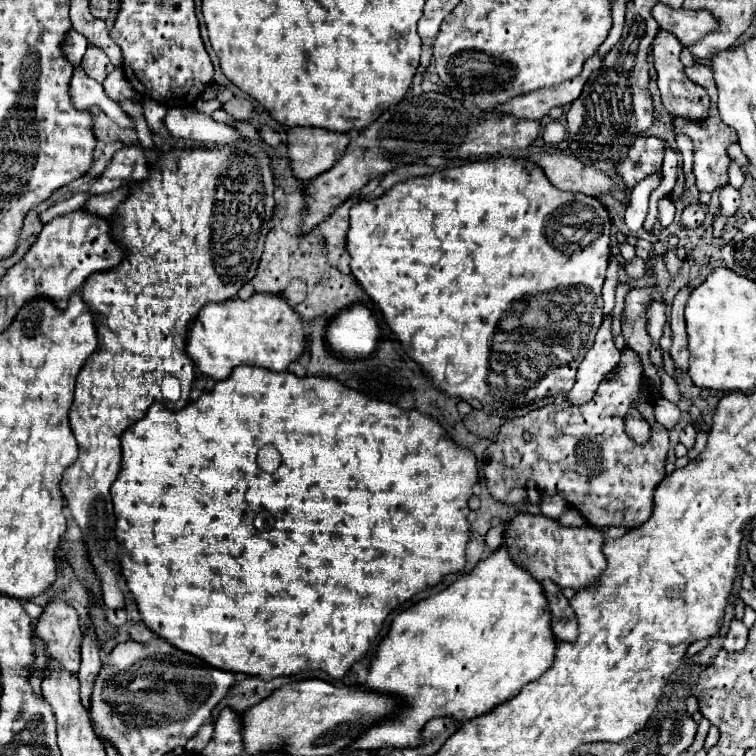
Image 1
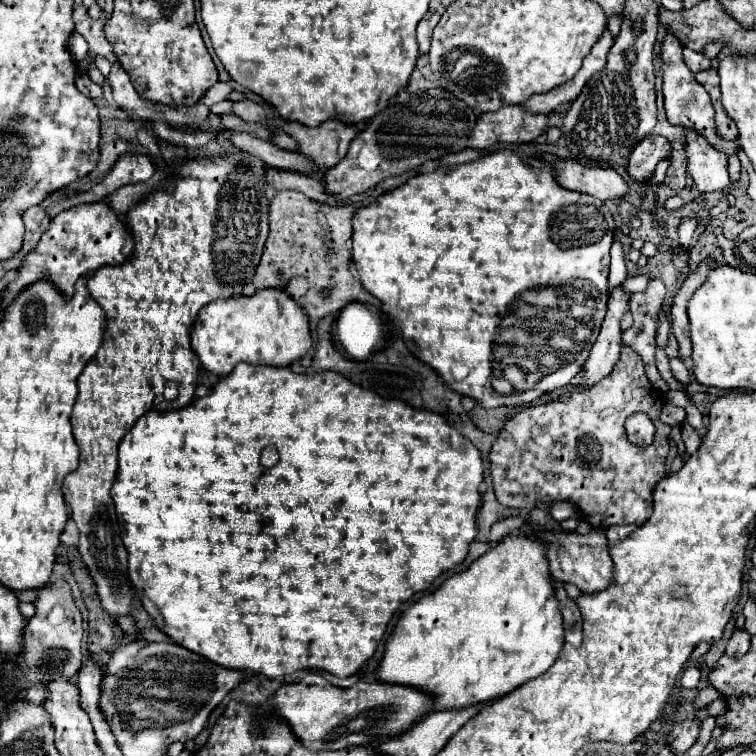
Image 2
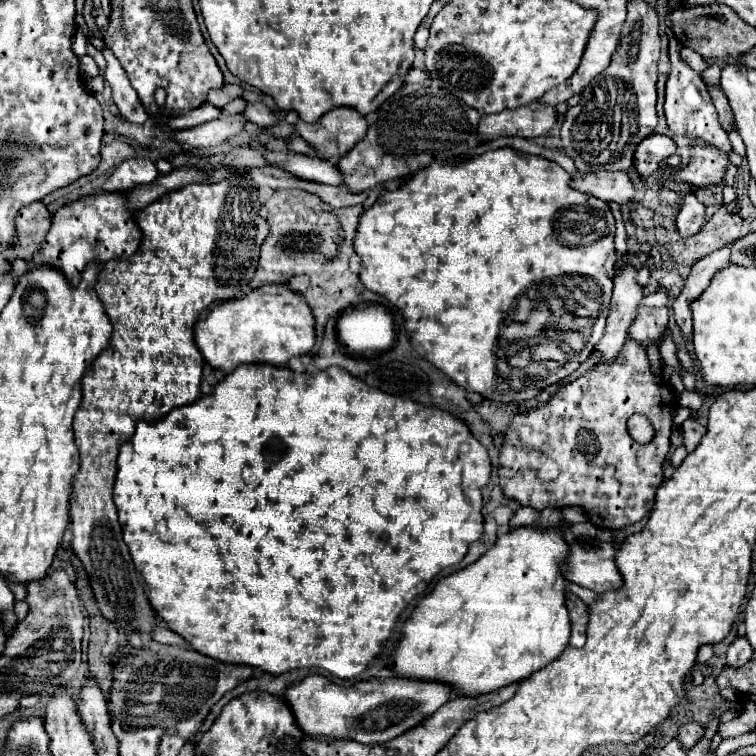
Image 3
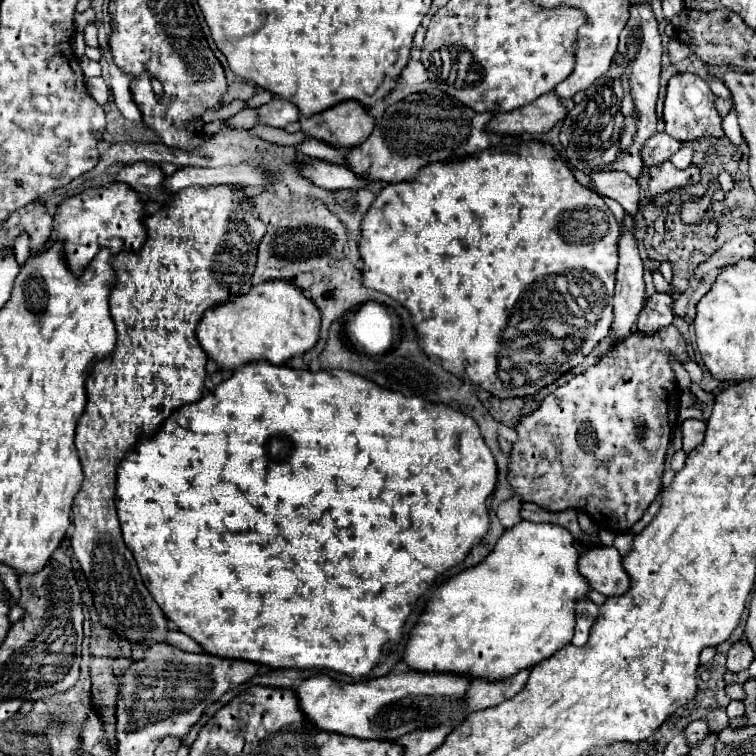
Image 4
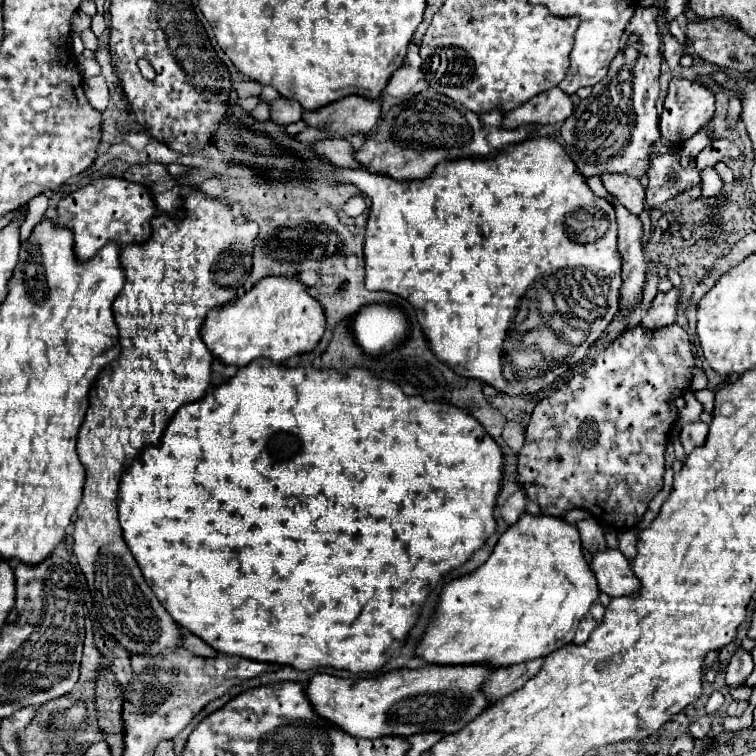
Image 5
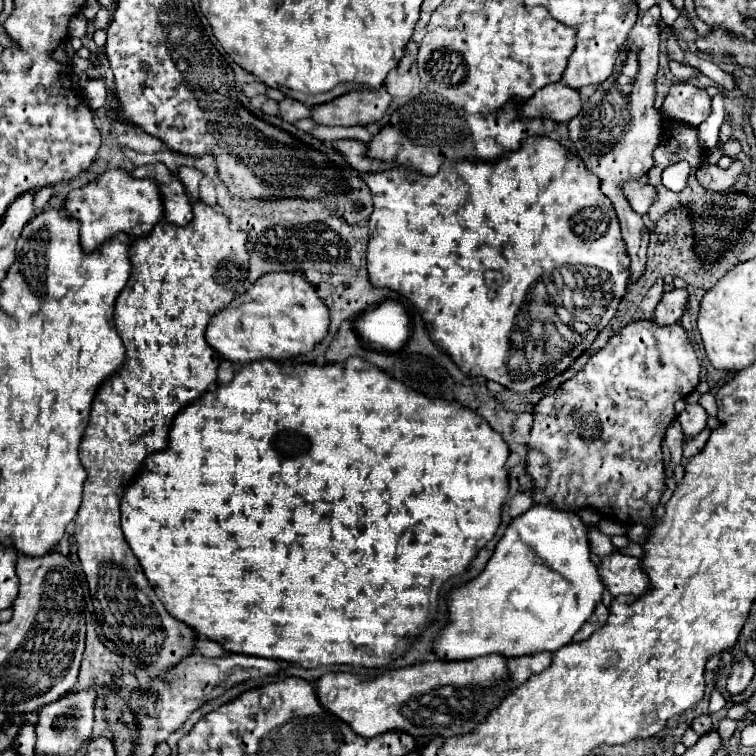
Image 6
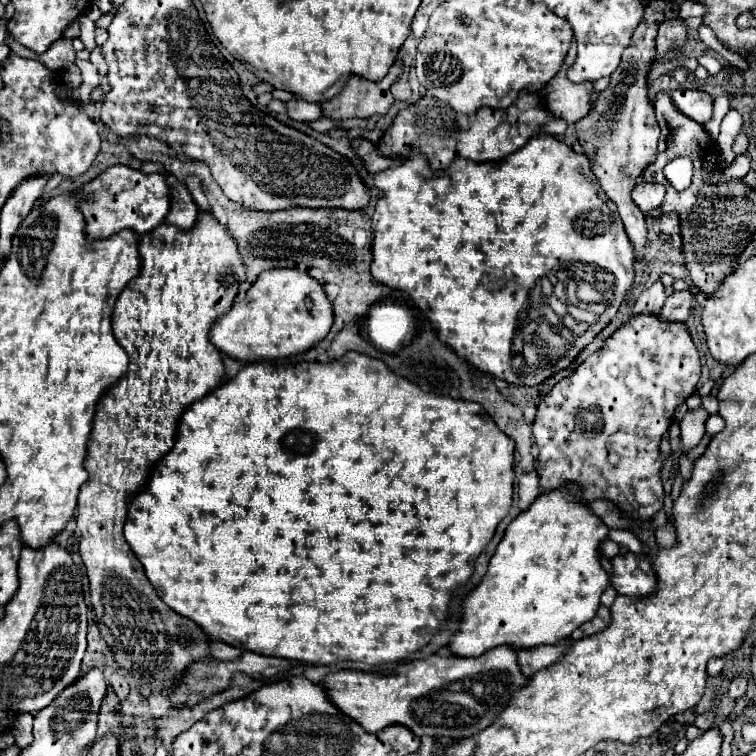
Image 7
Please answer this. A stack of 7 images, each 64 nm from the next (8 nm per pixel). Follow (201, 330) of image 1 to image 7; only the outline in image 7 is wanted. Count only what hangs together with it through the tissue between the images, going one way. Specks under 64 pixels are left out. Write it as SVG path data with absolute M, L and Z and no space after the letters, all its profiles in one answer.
M298 268L262 272L244 300L234 304L210 328L210 342L226 356L240 362L286 358L310 350L330 332L334 314L322 284Z

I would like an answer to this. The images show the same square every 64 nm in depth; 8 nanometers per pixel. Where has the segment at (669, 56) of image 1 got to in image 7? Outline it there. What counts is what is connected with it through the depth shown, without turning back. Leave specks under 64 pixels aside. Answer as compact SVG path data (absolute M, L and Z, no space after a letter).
M676 88L674 92L670 92L670 98L678 112L682 112L698 124L706 124L712 118L712 98L702 90Z

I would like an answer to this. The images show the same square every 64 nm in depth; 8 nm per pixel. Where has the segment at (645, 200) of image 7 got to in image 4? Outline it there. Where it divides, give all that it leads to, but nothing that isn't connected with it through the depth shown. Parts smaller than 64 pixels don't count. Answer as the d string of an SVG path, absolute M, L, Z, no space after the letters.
M592 172L590 182L594 184L596 192L600 196L616 200L628 214L638 212L638 202L640 202L640 190L638 184L632 176L624 172Z

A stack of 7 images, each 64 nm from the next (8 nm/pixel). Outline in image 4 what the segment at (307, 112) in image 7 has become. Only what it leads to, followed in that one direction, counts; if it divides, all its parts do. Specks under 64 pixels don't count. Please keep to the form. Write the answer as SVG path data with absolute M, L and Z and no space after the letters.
M274 98L268 104L258 106L256 112L258 112L258 122L260 124L276 126L276 128L284 128L286 124L296 122L296 116L300 116L300 112L294 104L288 104L286 100L278 100L278 98Z

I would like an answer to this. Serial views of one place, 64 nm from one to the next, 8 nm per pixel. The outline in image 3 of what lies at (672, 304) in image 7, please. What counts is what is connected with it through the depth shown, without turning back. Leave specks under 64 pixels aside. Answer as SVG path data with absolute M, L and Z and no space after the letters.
M658 288L652 294L644 296L638 304L638 314L634 324L630 326L628 334L634 342L638 342L646 352L650 360L650 370L654 376L660 376L660 352L658 352L658 338L662 332L666 332L668 326L668 298L666 290Z

